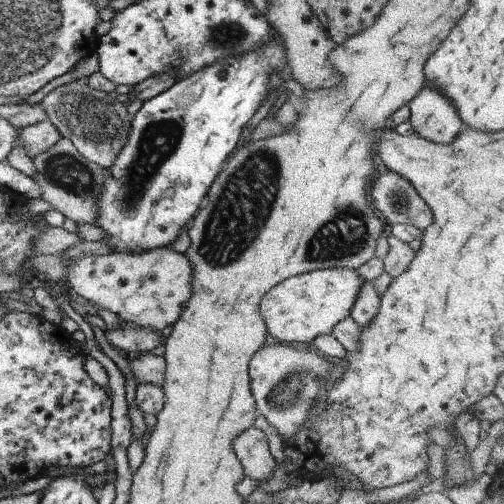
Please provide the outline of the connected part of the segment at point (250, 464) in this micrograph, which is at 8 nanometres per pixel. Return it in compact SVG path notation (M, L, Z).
M248 428L233 442L234 452L240 460L246 476L261 483L268 480L277 464L270 453L268 439L261 429Z

